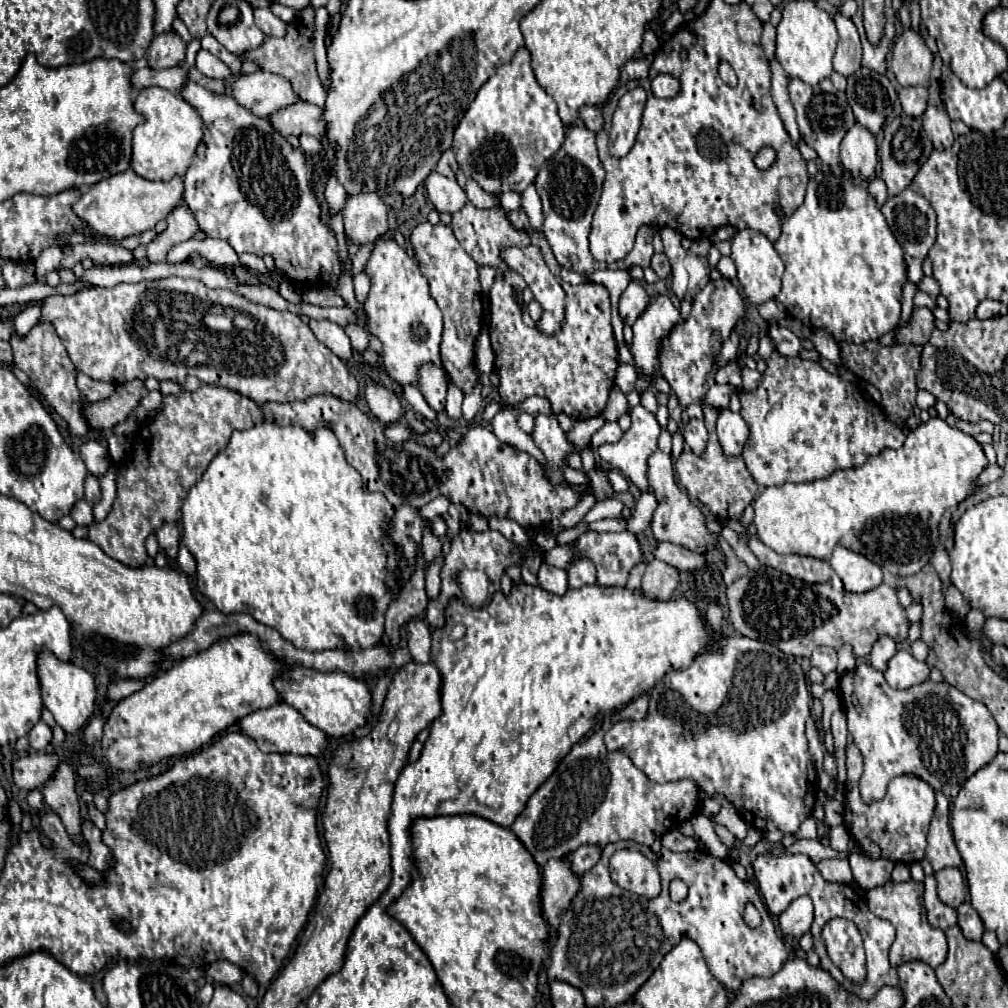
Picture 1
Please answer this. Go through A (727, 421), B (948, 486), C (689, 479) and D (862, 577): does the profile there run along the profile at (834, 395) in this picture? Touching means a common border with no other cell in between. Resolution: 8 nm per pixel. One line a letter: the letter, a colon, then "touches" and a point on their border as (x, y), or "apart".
A: touches (748, 430)
B: touches (839, 469)
C: touches (750, 472)
D: apart

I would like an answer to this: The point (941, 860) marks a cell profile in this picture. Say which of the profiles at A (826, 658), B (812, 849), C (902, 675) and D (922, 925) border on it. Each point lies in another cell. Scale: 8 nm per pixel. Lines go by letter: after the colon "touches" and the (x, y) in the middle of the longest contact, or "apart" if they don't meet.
A: apart
B: apart
C: apart
D: apart

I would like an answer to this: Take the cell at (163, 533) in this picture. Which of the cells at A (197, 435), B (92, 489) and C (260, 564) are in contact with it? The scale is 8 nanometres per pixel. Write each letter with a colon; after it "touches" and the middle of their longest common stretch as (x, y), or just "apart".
A: touches (166, 522)
B: apart
C: touches (180, 533)

